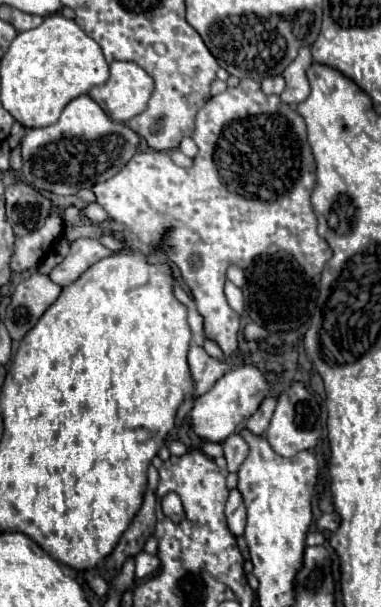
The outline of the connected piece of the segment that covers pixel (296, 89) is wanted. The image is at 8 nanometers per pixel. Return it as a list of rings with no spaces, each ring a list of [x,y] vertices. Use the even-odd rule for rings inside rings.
[[[303,47],[297,55],[297,59],[283,71],[283,77],[287,81],[285,91],[281,93],[281,99],[287,105],[299,105],[301,101],[307,99],[309,95],[309,79],[307,79],[307,71],[313,65],[311,59],[311,51],[309,47]]]

